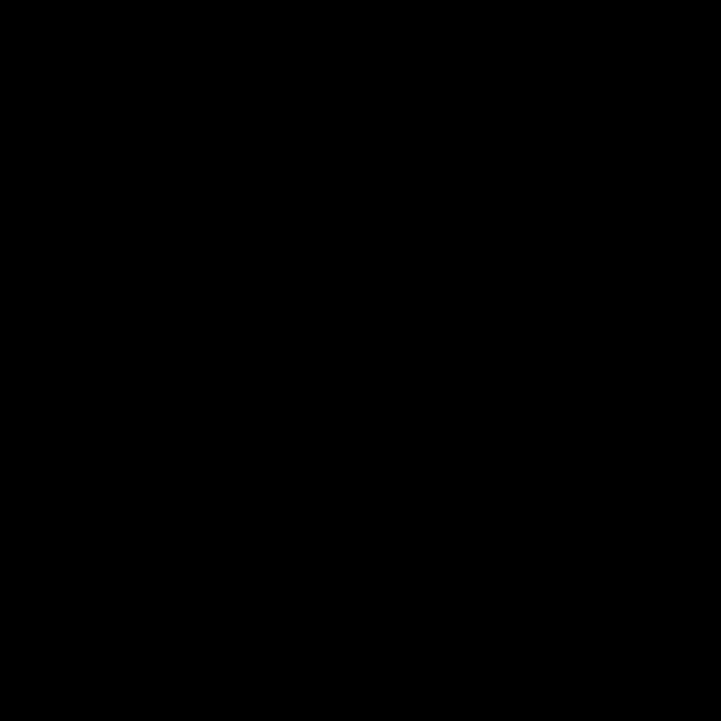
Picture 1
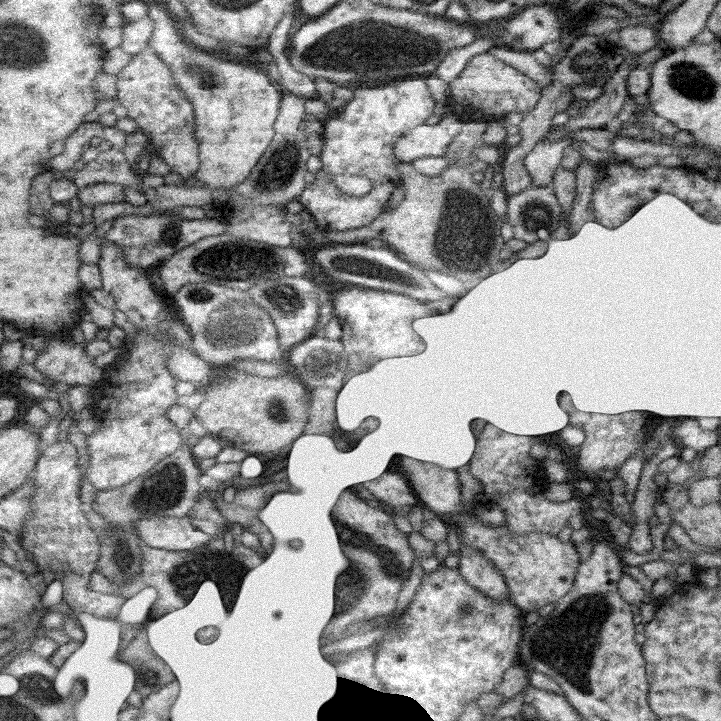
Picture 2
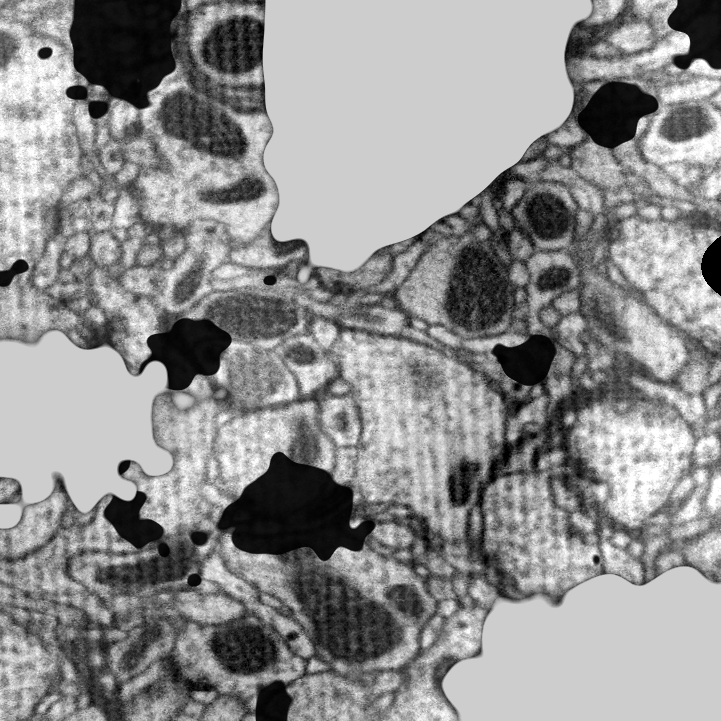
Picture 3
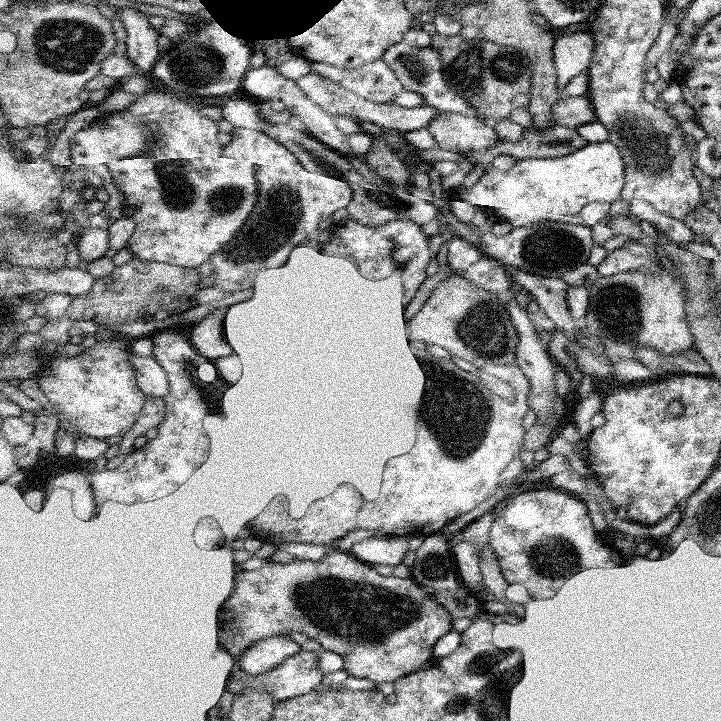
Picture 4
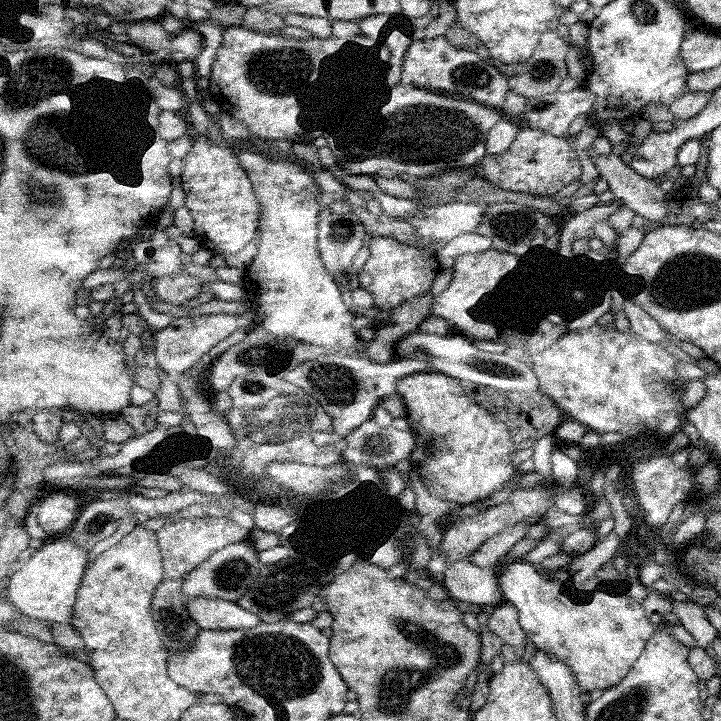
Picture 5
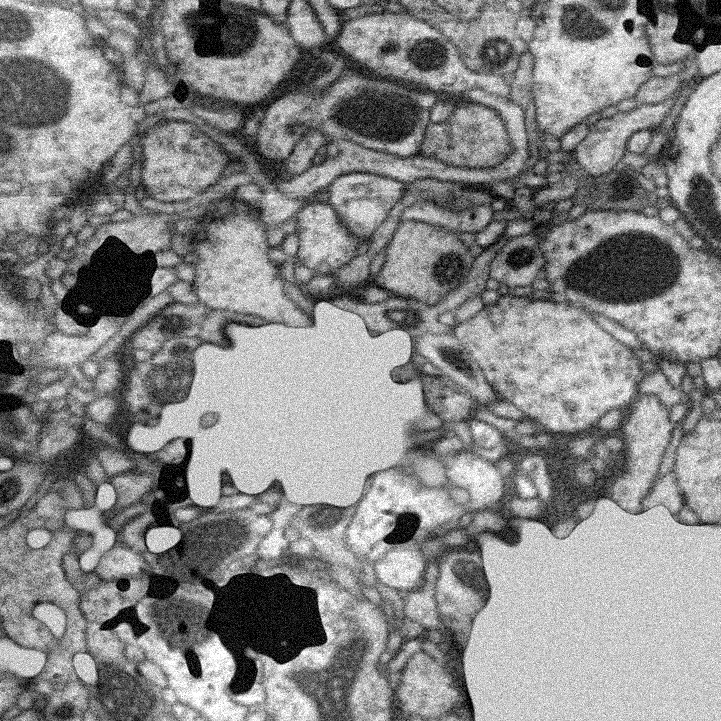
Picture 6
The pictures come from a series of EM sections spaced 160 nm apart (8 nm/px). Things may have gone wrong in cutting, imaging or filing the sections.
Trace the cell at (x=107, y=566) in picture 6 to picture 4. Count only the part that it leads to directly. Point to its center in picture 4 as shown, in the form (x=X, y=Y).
(x=272, y=652)

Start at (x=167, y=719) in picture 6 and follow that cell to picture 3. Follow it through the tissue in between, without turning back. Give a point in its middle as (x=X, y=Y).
(x=225, y=713)

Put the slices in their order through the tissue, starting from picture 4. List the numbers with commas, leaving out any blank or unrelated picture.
4, 3, 2, 5, 6

